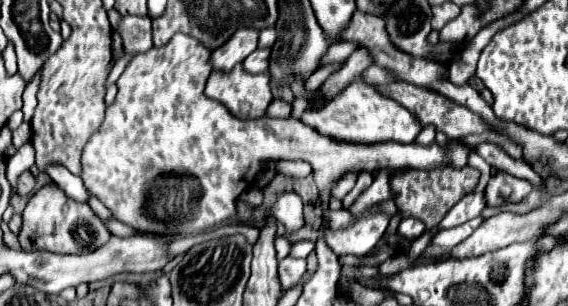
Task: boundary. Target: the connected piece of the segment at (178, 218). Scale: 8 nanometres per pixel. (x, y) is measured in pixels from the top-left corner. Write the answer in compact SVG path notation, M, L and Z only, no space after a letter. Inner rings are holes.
M183 33L173 35L173 39L159 49L153 47L145 53L133 55L117 81L119 91L113 105L109 105L105 111L103 125L85 145L81 173L85 187L99 197L99 201L113 213L115 219L137 231L157 235L195 235L211 229L237 213L237 197L253 185L255 177L259 175L259 163L263 159L305 159L313 167L313 179L321 197L321 233L327 233L329 227L325 217L329 215L331 189L347 173L375 173L381 169L461 169L469 163L471 151L475 151L475 147L469 147L461 139L447 139L447 143L443 145L439 145L437 141L433 141L431 145L405 145L397 141L367 145L335 141L291 117L271 119L265 115L259 119L241 121L233 117L219 101L213 101L203 93L205 81L211 73L209 55L211 51L203 43Z

